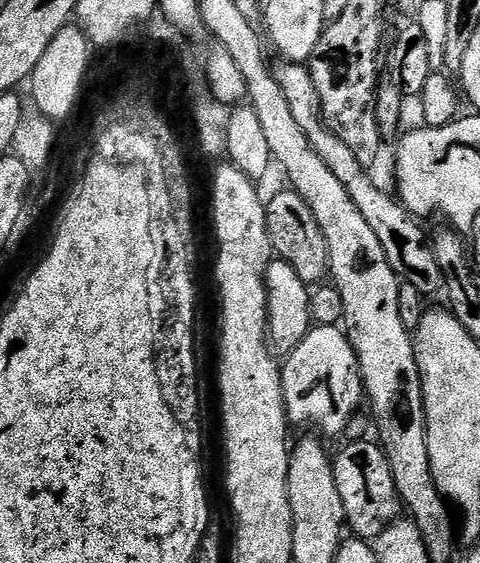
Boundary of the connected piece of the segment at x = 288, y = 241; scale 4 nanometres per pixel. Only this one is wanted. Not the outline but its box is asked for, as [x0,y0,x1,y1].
[266,189,329,285]

